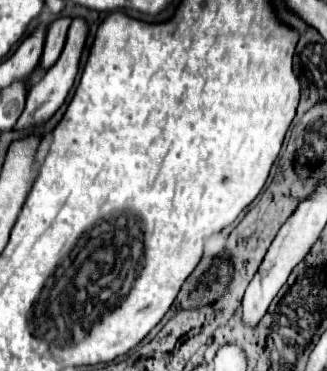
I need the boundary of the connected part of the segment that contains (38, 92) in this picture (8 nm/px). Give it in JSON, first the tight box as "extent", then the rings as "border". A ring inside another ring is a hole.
{"extent":[16,18,88,132],"border":[[[74,18],[72,24],[70,24],[70,30],[68,30],[68,38],[66,38],[66,46],[58,58],[58,62],[50,68],[50,72],[46,72],[36,84],[32,84],[30,92],[28,92],[28,98],[26,98],[26,108],[20,116],[20,120],[16,122],[16,130],[24,132],[24,130],[30,130],[42,122],[46,122],[66,100],[72,84],[74,84],[74,78],[76,78],[76,72],[78,72],[78,64],[80,64],[80,54],[82,54],[82,48],[84,48],[84,42],[86,42],[86,36],[88,36],[88,22],[84,18]]]}

